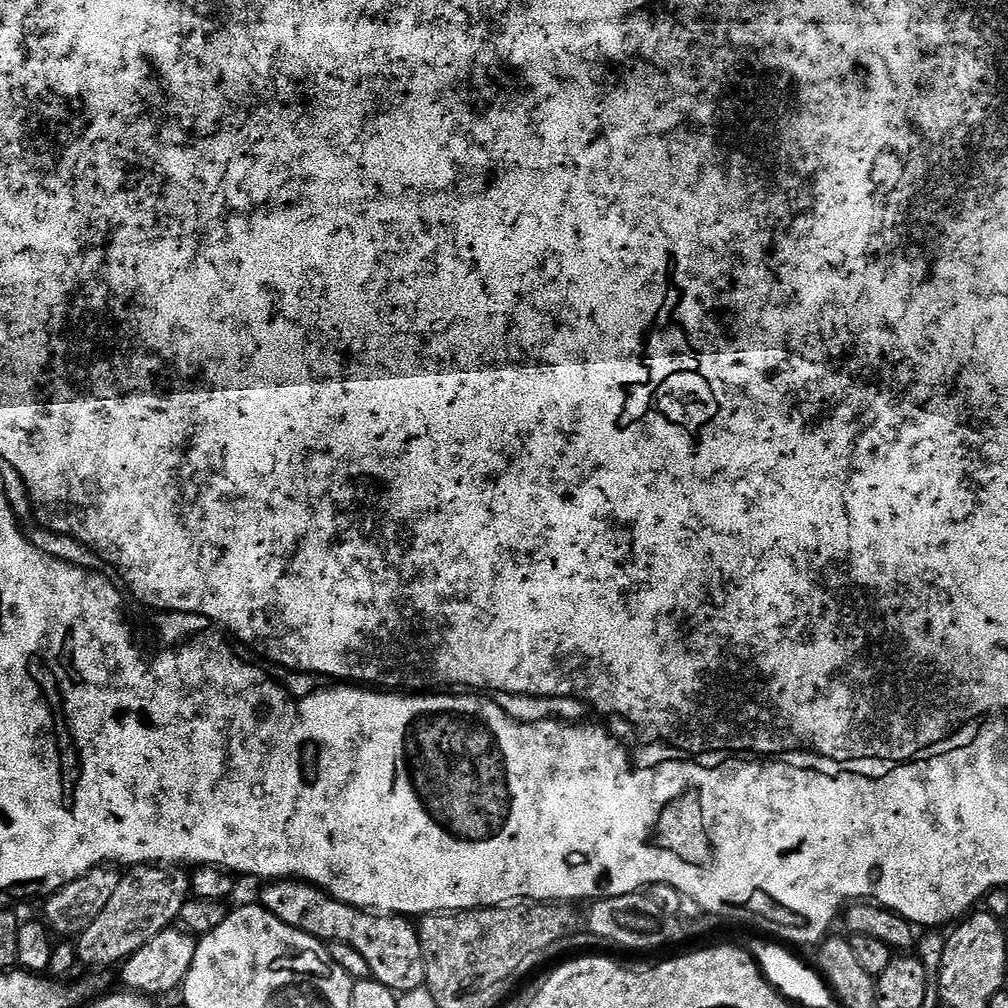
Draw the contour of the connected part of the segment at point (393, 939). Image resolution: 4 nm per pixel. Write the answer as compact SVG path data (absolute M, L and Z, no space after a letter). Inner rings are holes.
M285 878L263 885L259 903L286 926L294 926L325 942L345 943L362 954L369 963L372 976L397 994L416 991L426 984L426 966L420 945L420 933L411 919L395 914L381 914L375 910L356 908L333 900L315 884L295 878Z

